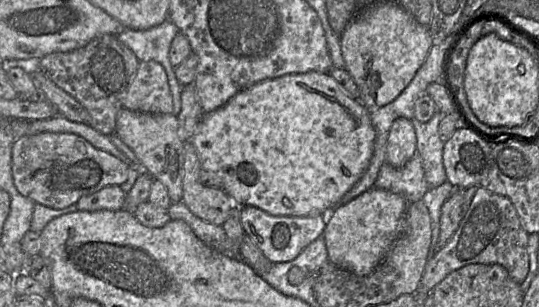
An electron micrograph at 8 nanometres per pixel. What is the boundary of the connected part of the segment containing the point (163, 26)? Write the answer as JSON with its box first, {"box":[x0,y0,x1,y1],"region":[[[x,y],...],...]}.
{"box":[118,19,181,116],"region":[[[166,19],[161,24],[146,30],[126,29],[119,35],[118,40],[130,48],[139,61],[154,60],[164,68],[173,101],[172,114],[177,116],[181,109],[181,84],[175,75],[175,68],[169,61],[169,49],[178,27]]]}

